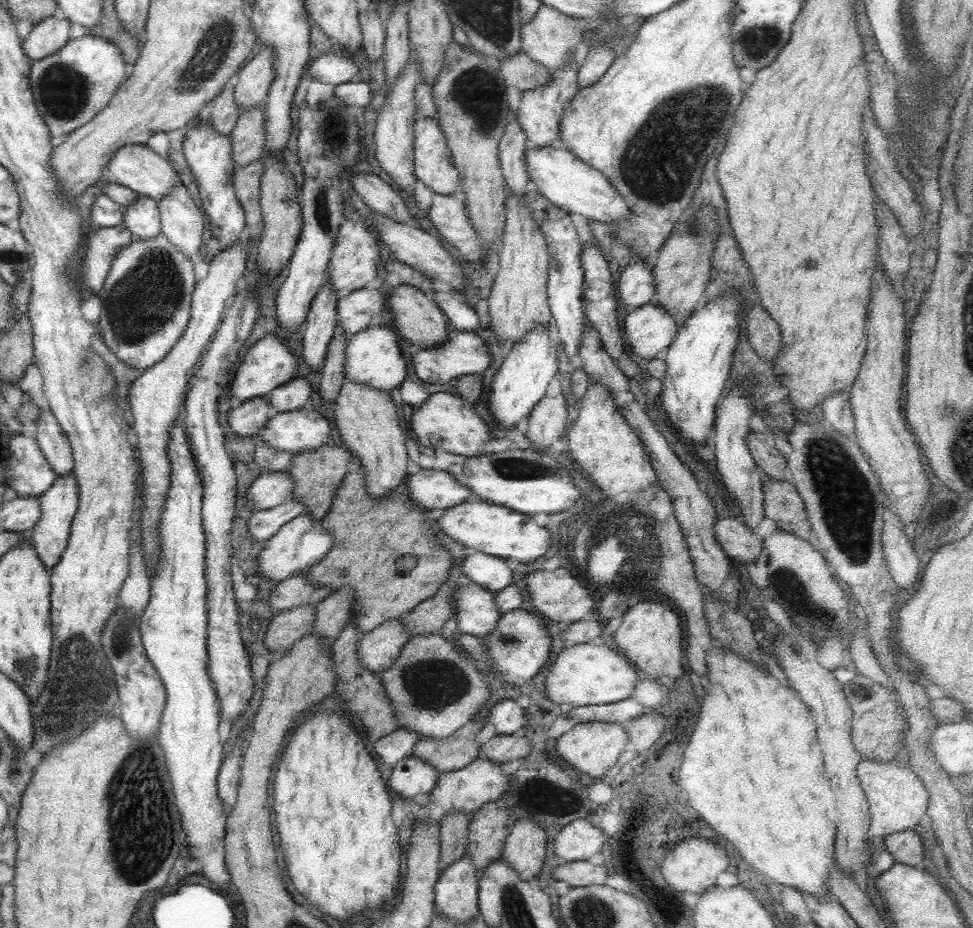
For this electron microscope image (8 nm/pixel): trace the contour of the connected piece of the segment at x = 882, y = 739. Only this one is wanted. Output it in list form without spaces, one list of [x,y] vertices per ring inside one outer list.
[[[861,675],[842,684],[843,694],[852,712],[850,737],[854,748],[862,760],[871,760],[878,764],[885,764],[895,759],[900,748],[901,734],[906,731],[902,706],[897,703],[895,695],[887,687],[873,682]]]

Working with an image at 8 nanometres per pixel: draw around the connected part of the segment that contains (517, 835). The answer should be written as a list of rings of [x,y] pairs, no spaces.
[[[519,818],[509,827],[500,858],[517,873],[521,881],[528,882],[541,868],[547,850],[545,844],[545,832],[539,830],[533,820]]]

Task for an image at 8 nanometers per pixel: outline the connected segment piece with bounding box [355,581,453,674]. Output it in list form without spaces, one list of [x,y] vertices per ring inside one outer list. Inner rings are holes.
[[[445,581],[431,597],[421,601],[417,606],[413,607],[409,614],[399,619],[389,619],[379,624],[377,628],[361,635],[357,642],[357,659],[363,665],[363,668],[372,673],[380,674],[390,664],[393,664],[401,646],[409,640],[413,635],[428,635],[431,633],[439,633],[441,626],[451,615],[453,604],[451,604],[449,594],[449,584]]]

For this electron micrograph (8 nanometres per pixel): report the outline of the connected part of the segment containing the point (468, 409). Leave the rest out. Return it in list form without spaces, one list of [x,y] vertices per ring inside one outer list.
[[[482,373],[465,374],[455,378],[455,390],[458,396],[447,392],[429,393],[424,404],[413,412],[409,422],[410,428],[415,434],[419,444],[428,446],[434,451],[443,448],[445,452],[459,454],[459,456],[477,456],[483,444],[493,440],[491,428],[485,423],[479,414],[475,414],[473,407],[477,400],[483,396]]]

